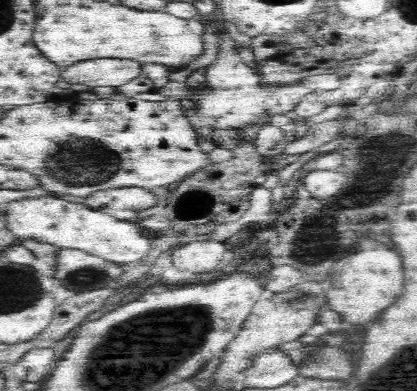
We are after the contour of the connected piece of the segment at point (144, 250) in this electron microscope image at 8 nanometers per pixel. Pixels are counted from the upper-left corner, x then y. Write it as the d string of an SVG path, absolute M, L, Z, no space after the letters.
M44 196L10 202L6 207L10 208L5 215L6 226L16 238L34 238L60 249L83 250L118 265L140 264L151 249L153 234L146 236L150 233L142 232L144 228L90 210L76 199Z

